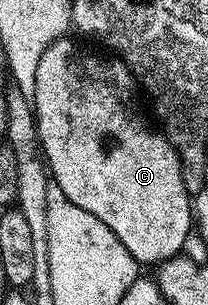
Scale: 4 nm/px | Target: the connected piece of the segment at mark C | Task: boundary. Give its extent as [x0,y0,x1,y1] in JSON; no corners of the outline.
[32,39,192,267]

